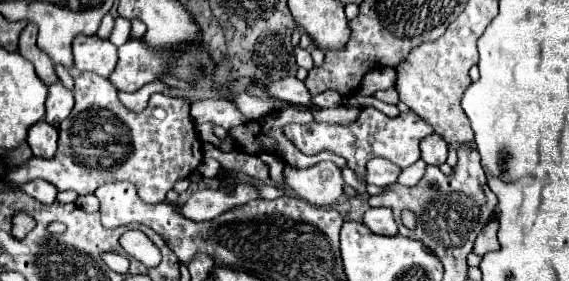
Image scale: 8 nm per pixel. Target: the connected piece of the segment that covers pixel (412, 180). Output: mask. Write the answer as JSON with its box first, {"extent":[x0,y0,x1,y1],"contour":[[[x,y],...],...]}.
{"extent":[398,160,426,186],"contour":[[[422,160],[414,162],[406,170],[402,170],[402,174],[398,178],[398,184],[402,184],[402,186],[416,186],[420,182],[420,178],[424,176],[424,170],[426,170],[426,164]]]}

